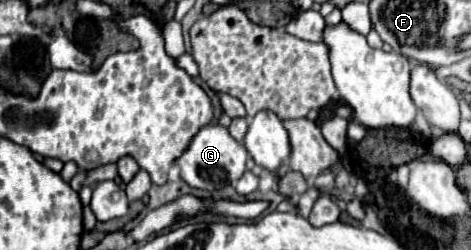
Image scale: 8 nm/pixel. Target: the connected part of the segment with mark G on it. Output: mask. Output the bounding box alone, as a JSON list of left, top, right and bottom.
[176,124,248,192]

